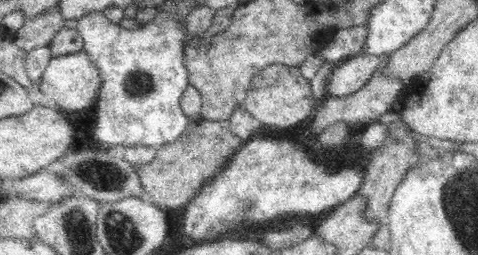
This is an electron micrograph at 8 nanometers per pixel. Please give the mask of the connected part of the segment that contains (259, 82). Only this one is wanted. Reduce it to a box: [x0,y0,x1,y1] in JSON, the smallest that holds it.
[242,64,317,130]

